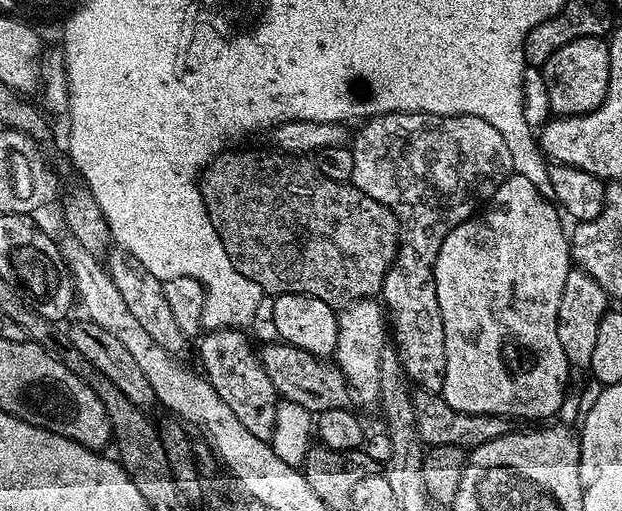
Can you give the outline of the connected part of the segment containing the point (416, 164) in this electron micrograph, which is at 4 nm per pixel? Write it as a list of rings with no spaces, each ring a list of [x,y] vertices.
[[[384,113],[368,118],[362,125],[365,126],[358,131],[357,138],[351,141],[351,184],[363,191],[363,195],[371,195],[371,199],[383,203],[383,207],[393,212],[401,228],[397,257],[387,271],[379,297],[384,312],[391,318],[392,332],[393,329],[397,332],[395,352],[405,375],[413,383],[417,382],[417,387],[424,392],[440,394],[443,376],[446,375],[447,355],[443,339],[443,315],[439,311],[439,295],[435,295],[435,259],[449,232],[474,216],[509,178],[513,172],[511,151],[507,147],[507,139],[503,139],[503,135],[499,135],[499,131],[495,131],[487,119],[473,115],[440,117],[430,113]]]

